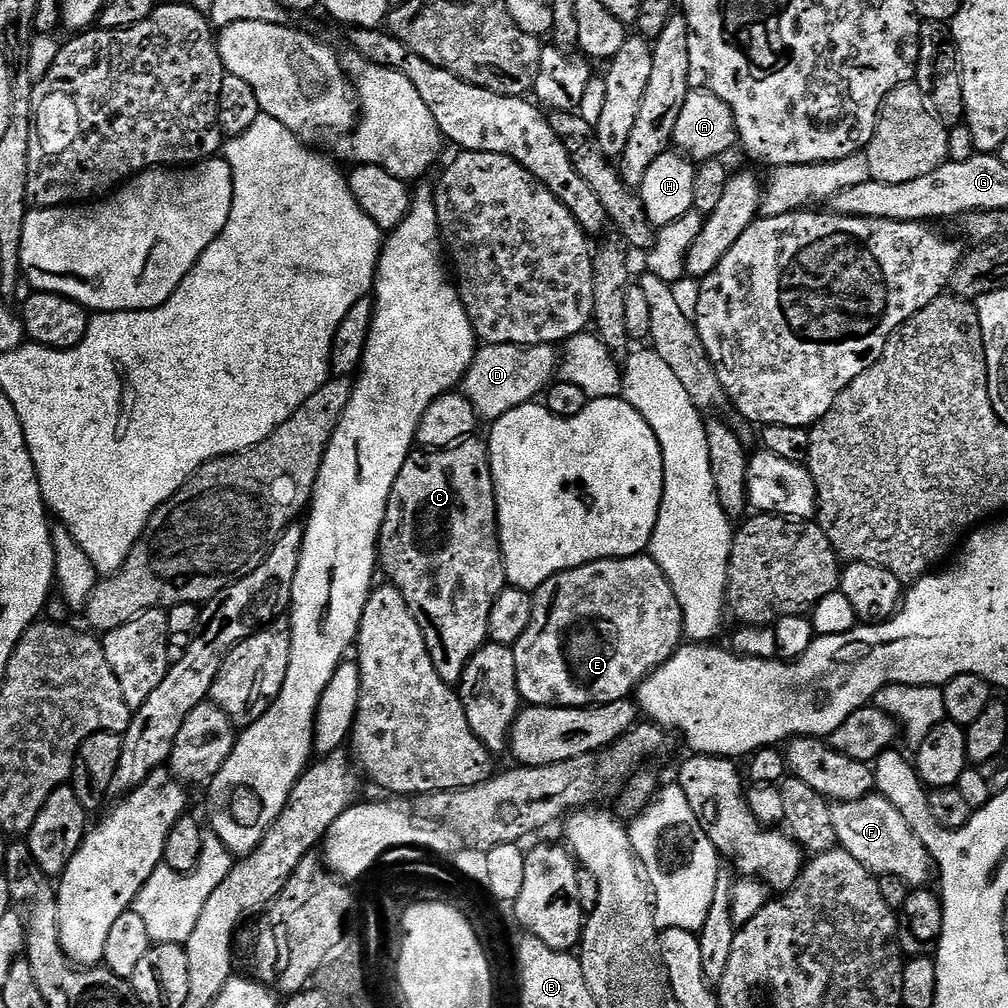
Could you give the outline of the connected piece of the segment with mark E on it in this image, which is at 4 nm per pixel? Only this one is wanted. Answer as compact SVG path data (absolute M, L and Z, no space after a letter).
M651 555L595 560L560 572L535 589L530 626L512 648L520 699L525 705L542 708L591 708L627 700L654 669L682 647L684 639L682 606Z

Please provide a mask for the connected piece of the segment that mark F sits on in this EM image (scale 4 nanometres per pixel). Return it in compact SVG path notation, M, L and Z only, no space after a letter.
M869 794L858 801L833 803L830 811L836 831L837 845L845 848L854 858L858 858L858 862L862 862L862 866L869 868L877 877L897 876L901 882L909 886L924 886L929 883L927 880L931 876L933 879L932 856L926 850L926 846L922 846L922 842L916 837L914 830L910 830L910 826L906 826L902 814L898 814L898 810L894 810L894 806L890 806L890 802L884 796Z

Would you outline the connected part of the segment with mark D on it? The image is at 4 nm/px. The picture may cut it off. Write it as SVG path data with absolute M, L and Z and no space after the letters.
M484 344L462 377L462 395L481 421L494 422L518 406L533 403L557 372L558 352L551 344Z

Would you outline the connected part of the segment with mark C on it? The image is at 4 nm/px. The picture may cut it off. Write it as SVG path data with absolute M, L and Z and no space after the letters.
M469 438L461 440L452 448L439 450L416 450L406 458L402 470L398 470L398 478L394 482L394 490L390 490L390 498L386 506L386 518L382 522L380 531L380 543L378 545L378 564L385 572L387 579L399 590L402 598L406 600L406 606L410 608L410 614L414 614L414 622L422 630L422 638L426 638L426 646L430 654L430 662L434 662L434 670L438 670L438 678L442 682L456 686L459 685L466 670L467 663L479 648L488 640L488 623L490 622L490 610L498 598L498 594L506 586L504 578L504 555L500 549L500 531L496 525L496 491L492 481L492 471L488 461L488 445L483 439Z

